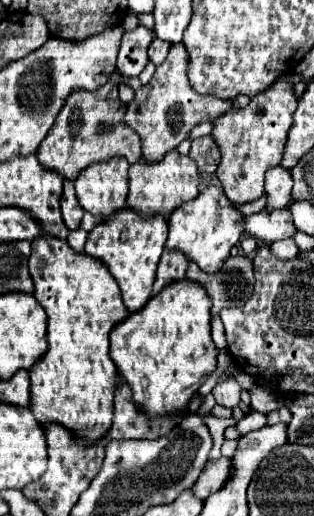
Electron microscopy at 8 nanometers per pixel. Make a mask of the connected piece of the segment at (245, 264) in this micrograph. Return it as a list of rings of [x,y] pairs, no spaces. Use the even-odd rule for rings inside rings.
[[[244,256],[228,258],[220,272],[206,274],[194,262],[188,266],[188,280],[200,284],[212,300],[212,316],[218,316],[222,308],[244,306],[252,296],[254,272],[252,262]]]

